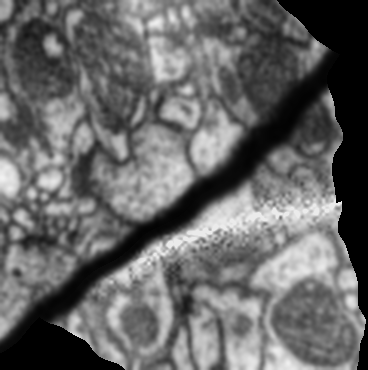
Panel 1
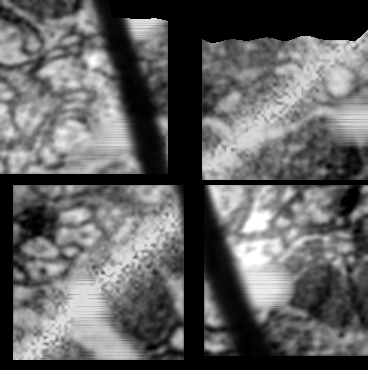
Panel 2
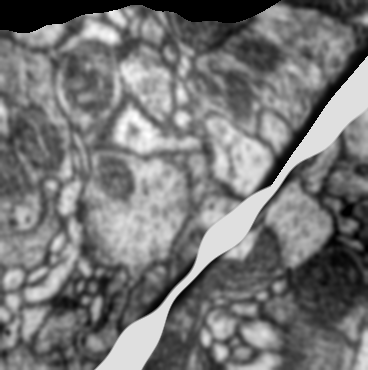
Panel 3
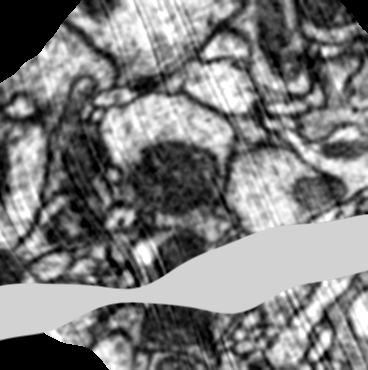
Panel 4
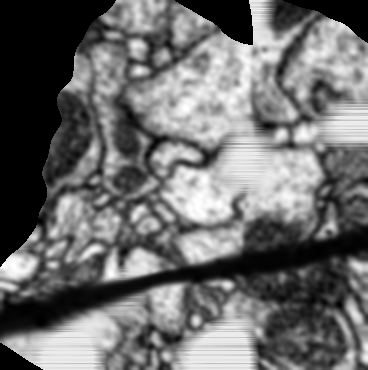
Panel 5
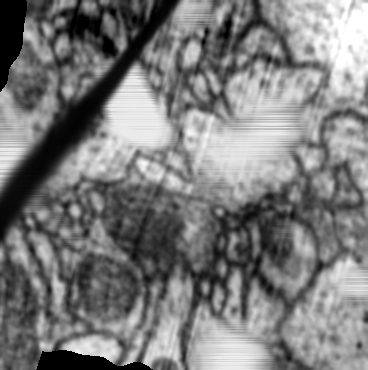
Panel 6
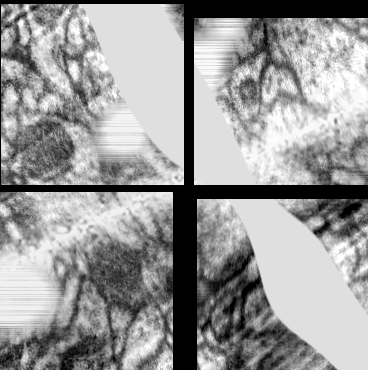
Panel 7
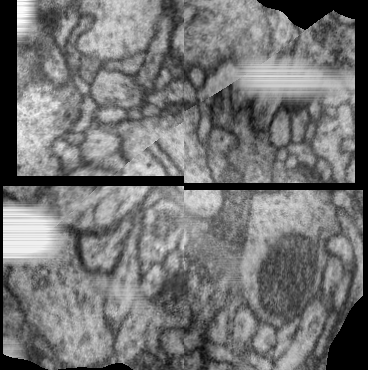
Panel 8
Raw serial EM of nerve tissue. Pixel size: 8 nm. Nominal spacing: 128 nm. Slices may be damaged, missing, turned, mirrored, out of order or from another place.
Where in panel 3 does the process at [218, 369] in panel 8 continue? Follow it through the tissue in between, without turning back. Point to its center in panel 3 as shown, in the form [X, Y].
[152, 30]

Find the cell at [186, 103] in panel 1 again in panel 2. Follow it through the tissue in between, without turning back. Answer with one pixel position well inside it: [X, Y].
[268, 201]

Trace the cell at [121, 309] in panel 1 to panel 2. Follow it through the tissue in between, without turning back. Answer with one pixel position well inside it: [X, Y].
[41, 246]

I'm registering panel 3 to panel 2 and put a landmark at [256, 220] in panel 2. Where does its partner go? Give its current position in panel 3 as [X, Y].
[184, 139]

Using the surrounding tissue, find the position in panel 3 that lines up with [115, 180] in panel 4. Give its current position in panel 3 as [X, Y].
[279, 282]

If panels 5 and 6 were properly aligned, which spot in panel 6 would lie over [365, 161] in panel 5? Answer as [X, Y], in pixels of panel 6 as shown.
[327, 226]

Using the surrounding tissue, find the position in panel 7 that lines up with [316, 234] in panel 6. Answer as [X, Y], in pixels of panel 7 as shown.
[355, 252]

